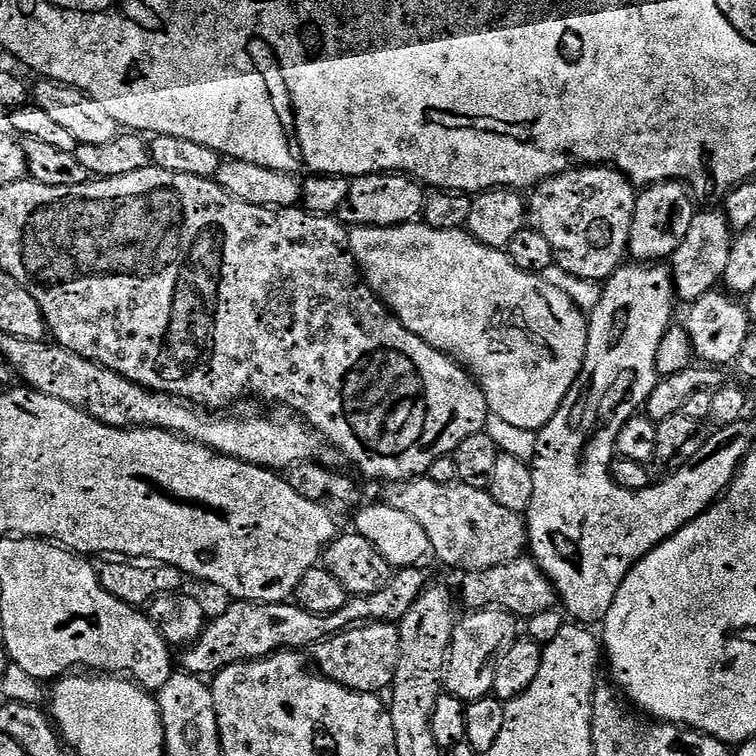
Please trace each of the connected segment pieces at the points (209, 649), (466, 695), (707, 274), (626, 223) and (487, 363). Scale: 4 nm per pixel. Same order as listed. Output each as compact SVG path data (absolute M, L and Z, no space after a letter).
M423 567L402 568L393 571L392 581L378 594L352 596L341 609L333 613L310 613L296 602L283 604L252 604L249 600L237 600L229 603L229 608L221 616L216 616L205 623L202 634L196 643L183 649L183 671L190 676L211 678L231 664L249 660L264 660L274 652L289 650L315 649L329 638L360 625L393 624L400 620L418 602L418 598L430 587L430 579L423 572Z
M486 608L483 610L471 611L465 620L457 619L452 630L452 644L448 648L448 663L444 670L442 688L445 693L465 702L480 700L484 696L491 696L494 686L495 670L501 656L512 644L518 640L516 634L517 617L511 612L498 608Z
M723 211L700 212L693 215L690 231L682 238L682 246L670 258L670 275L677 301L691 302L713 291L723 281L726 262L730 258L734 233Z
M576 166L573 167L572 171L563 172L561 176L552 176L549 180L543 180L543 182L531 189L530 195L526 200L526 220L531 228L540 234L552 247L552 258L557 269L560 267L562 271L569 272L576 280L600 280L599 282L604 282L607 281L609 276L613 276L616 273L617 268L625 263L637 195L637 189L628 177L620 175L619 172L610 166Z
M413 222L411 224L400 224L397 228L357 228L351 229L350 235L346 240L347 247L350 249L356 267L360 269L360 275L365 284L385 301L393 316L400 321L400 325L406 330L413 332L418 338L422 338L431 348L437 352L442 352L446 356L452 357L457 364L463 366L468 375L476 381L480 387L480 393L486 398L489 413L495 419L509 423L510 426L520 427L522 430L536 432L554 418L558 406L566 398L570 386L578 378L582 370L584 361L584 341L588 339L585 313L580 313L572 305L570 297L562 291L547 284L544 278L531 272L518 270L508 259L507 251L498 248L486 248L477 243L467 231L455 228L454 230L434 230L429 224L423 222Z

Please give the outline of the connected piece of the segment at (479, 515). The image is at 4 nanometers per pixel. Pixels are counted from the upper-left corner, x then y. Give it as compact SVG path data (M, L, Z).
M426 476L397 483L391 488L386 502L414 518L430 538L433 555L444 565L462 570L461 573L509 564L527 549L528 530L523 515L502 509L485 489L459 482L442 485Z

